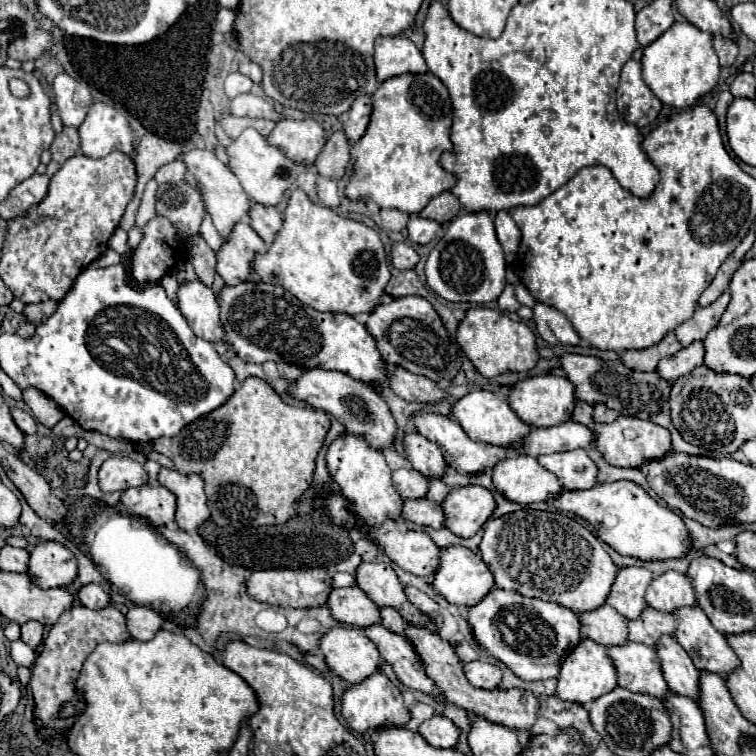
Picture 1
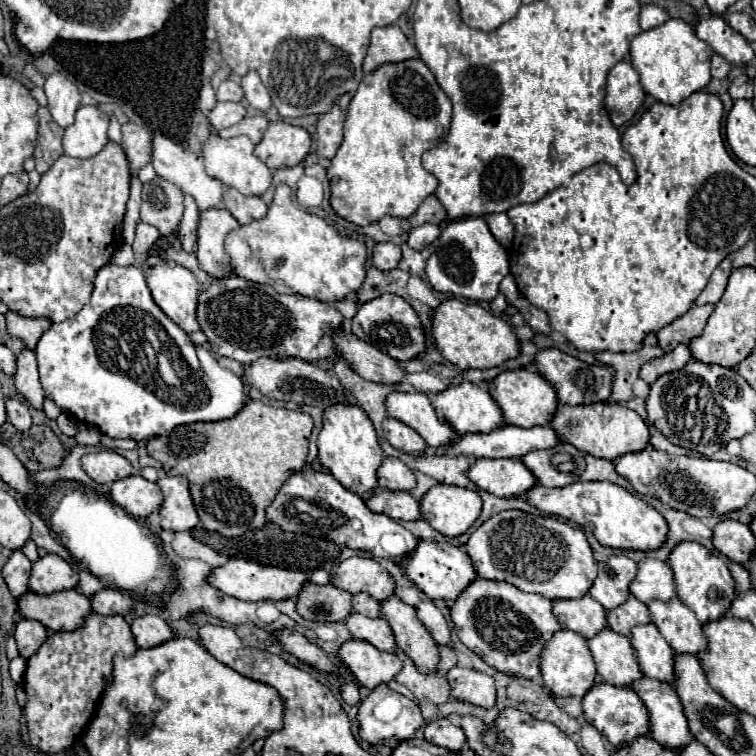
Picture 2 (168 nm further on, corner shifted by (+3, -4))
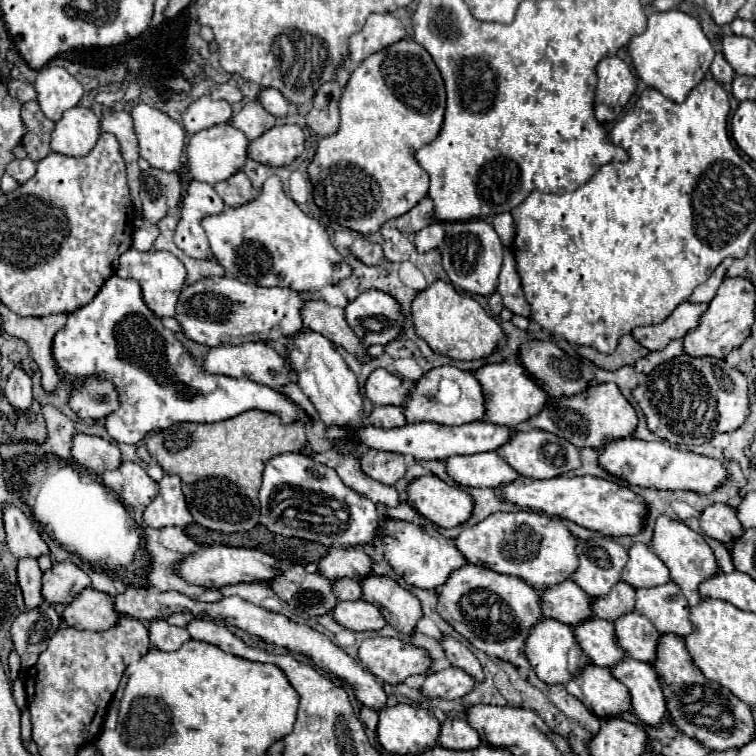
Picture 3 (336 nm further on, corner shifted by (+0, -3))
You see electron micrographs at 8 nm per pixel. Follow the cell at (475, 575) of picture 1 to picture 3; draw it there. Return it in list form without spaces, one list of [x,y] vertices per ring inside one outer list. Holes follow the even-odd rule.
[[[385,518],[379,524],[379,540],[383,544],[383,554],[389,566],[399,574],[409,586],[433,590],[443,586],[443,582],[449,578],[449,574],[457,568],[461,568],[467,560],[457,550],[453,540],[447,540],[431,526],[415,526],[405,520],[397,518]]]

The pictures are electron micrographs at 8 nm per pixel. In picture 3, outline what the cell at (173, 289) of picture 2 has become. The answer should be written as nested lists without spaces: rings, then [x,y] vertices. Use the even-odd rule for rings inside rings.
[[[129,248],[125,254],[121,254],[115,274],[119,278],[135,278],[141,286],[143,300],[147,302],[149,310],[153,310],[157,316],[175,316],[175,304],[185,280],[185,266],[171,252],[139,252],[135,248]]]

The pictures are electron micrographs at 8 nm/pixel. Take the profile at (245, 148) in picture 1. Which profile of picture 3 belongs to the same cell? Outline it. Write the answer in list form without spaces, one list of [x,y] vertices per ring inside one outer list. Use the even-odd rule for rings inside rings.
[[[217,124],[217,126],[205,128],[189,138],[189,144],[187,144],[189,174],[195,180],[207,182],[211,186],[221,180],[227,180],[231,174],[235,174],[237,170],[243,168],[243,162],[247,158],[247,146],[249,146],[247,136],[229,124]]]

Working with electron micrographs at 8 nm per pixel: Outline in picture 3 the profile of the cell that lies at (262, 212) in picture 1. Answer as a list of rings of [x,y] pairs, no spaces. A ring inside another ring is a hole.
[[[239,170],[239,174],[233,174],[231,178],[227,178],[227,182],[217,182],[213,188],[223,198],[225,206],[241,206],[241,204],[251,202],[257,196],[257,192],[253,190],[253,186],[243,170]]]

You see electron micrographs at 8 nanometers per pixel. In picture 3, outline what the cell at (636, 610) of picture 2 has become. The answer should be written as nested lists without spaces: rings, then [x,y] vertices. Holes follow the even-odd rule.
[[[617,582],[607,596],[591,598],[591,612],[603,620],[617,620],[635,608],[635,588],[627,582]]]

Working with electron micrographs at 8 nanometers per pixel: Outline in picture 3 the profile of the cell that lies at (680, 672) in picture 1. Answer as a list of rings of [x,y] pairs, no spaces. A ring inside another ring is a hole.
[[[637,612],[623,614],[615,620],[615,634],[617,644],[625,650],[627,656],[651,664],[657,652],[657,640],[659,632],[655,626]]]

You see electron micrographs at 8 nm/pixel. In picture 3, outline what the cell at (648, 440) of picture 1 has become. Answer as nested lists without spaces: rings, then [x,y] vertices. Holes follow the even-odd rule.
[[[589,384],[587,390],[567,398],[547,398],[543,410],[529,418],[529,424],[539,430],[557,434],[577,448],[601,448],[611,440],[633,436],[637,428],[635,408],[625,400],[617,384]]]

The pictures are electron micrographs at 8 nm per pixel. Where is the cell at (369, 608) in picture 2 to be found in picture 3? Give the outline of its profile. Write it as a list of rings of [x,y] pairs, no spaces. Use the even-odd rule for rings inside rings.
[[[339,578],[333,582],[335,596],[339,600],[359,600],[361,598],[361,586],[353,578]]]

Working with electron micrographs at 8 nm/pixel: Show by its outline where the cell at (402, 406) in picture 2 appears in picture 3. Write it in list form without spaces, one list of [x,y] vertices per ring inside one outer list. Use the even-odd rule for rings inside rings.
[[[377,368],[369,374],[369,378],[365,382],[365,394],[375,406],[385,406],[385,404],[401,406],[401,402],[409,394],[411,386],[413,384],[409,380],[395,376],[391,372],[387,372],[385,368]]]

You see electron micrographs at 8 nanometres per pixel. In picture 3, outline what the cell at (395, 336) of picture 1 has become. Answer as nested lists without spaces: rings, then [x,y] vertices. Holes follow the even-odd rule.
[[[381,290],[361,292],[345,306],[345,318],[363,346],[385,346],[395,340],[403,328],[399,304],[391,294]]]

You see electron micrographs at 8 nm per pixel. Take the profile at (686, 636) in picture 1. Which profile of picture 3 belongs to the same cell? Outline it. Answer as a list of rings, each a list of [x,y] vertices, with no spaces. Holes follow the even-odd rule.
[[[673,580],[655,588],[637,588],[635,592],[635,612],[647,616],[661,634],[673,632],[683,638],[693,630],[689,622],[687,598]]]

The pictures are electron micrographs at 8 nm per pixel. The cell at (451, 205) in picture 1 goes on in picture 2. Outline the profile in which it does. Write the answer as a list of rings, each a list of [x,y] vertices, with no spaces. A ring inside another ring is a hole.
[[[430,195],[422,201],[422,205],[416,209],[414,215],[402,219],[402,231],[410,231],[418,225],[424,225],[424,223],[434,223],[434,225],[440,225],[444,223],[448,217],[446,209],[442,207],[442,203],[438,201],[436,195]]]

